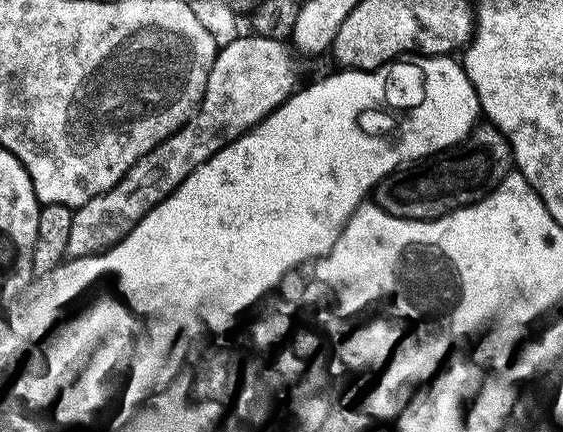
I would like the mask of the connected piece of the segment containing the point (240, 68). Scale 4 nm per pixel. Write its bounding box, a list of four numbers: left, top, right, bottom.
[67,36,294,258]

